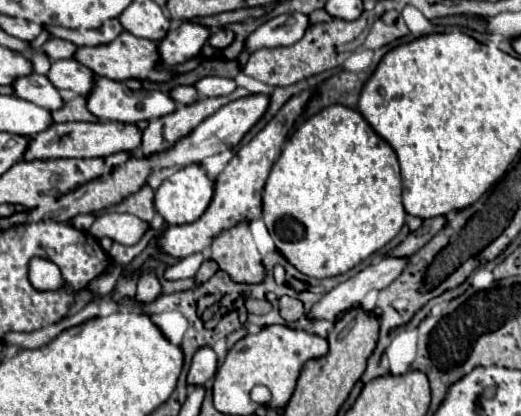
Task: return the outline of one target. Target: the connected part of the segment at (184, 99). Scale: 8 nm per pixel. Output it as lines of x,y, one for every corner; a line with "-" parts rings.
185,85
173,87
169,95
173,95
173,99
177,99
177,105
189,105
189,103
193,103
197,99
195,87
185,87

